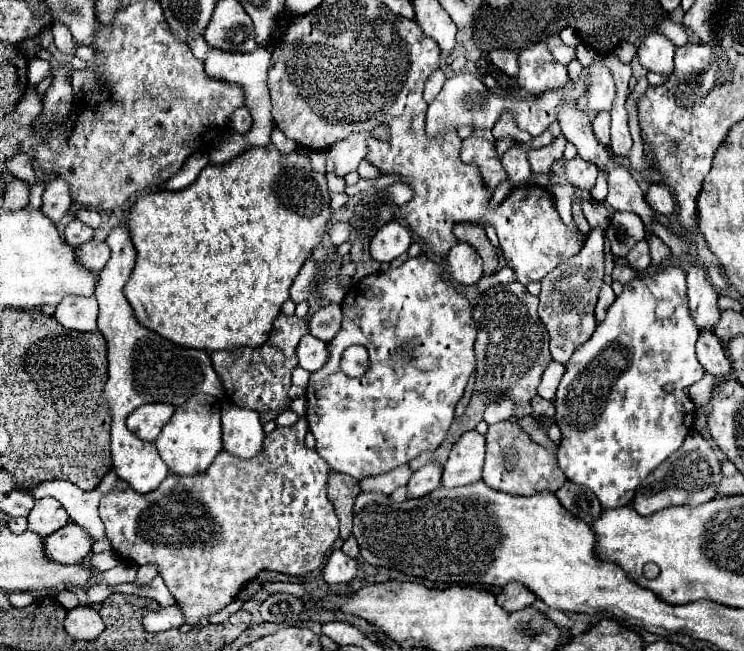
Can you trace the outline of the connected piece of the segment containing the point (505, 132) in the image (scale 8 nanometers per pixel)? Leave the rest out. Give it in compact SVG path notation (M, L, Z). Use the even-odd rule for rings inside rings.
M504 112L504 114L502 114L500 122L492 128L492 136L494 136L496 140L502 140L502 138L510 136L514 138L516 142L520 142L520 144L528 144L528 142L532 140L532 136L530 136L528 132L519 130L510 112Z

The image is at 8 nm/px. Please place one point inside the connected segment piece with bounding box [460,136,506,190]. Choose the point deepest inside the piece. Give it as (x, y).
(481, 152)

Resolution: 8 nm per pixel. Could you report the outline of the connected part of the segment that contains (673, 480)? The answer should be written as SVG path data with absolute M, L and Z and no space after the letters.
M690 432L686 436L684 444L668 458L664 460L646 480L638 486L638 492L632 500L632 508L642 514L654 514L666 506L698 506L702 502L708 502L716 496L716 488L722 480L720 470L720 458L716 456L716 450L710 446L708 440L704 440L698 432Z

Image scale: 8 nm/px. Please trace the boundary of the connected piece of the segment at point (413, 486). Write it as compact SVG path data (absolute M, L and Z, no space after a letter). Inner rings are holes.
M428 462L420 470L416 470L408 482L408 498L424 496L426 492L432 492L442 482L442 466L436 462Z

